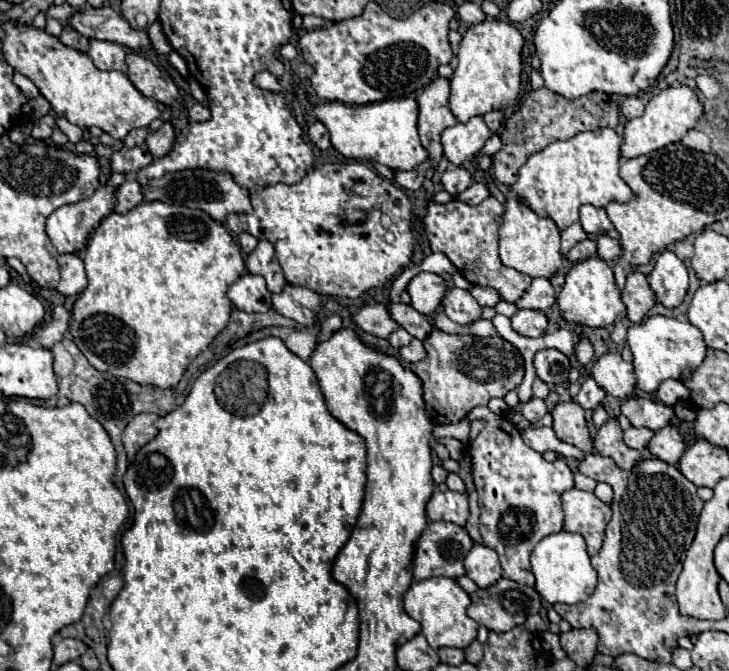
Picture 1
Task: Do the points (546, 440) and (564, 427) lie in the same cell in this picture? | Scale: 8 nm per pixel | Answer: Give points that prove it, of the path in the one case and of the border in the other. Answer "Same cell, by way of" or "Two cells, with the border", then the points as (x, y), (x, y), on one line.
Two cells, with the border (552, 427), (552, 429), (555, 431), (555, 436), (557, 436), (559, 440), (562, 440), (567, 444), (572, 444), (573, 446), (576, 446), (585, 454)

